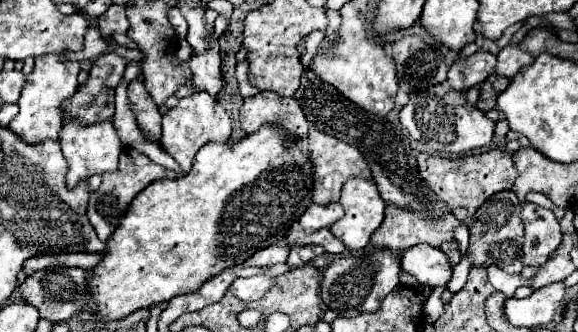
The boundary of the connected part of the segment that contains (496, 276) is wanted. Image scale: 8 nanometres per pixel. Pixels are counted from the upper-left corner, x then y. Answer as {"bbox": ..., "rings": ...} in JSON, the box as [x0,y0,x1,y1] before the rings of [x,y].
{"bbox":[488,267,532,297],"rings":[[[488,267],[488,279],[496,291],[502,291],[506,297],[512,297],[520,286],[530,286],[532,279],[524,279],[520,275],[508,275],[498,267]]]}

